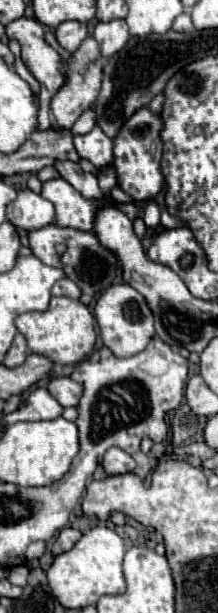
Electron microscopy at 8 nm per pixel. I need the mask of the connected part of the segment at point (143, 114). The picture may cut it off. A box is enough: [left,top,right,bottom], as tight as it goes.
[114,107,166,199]

